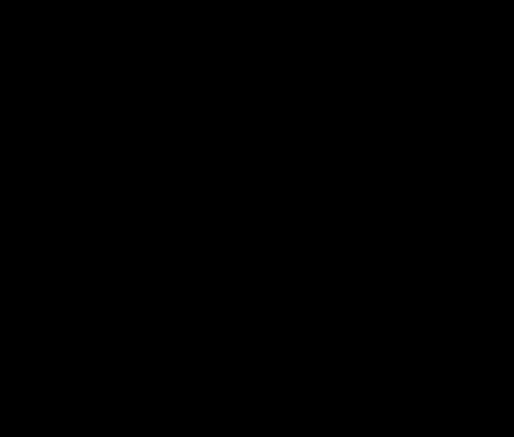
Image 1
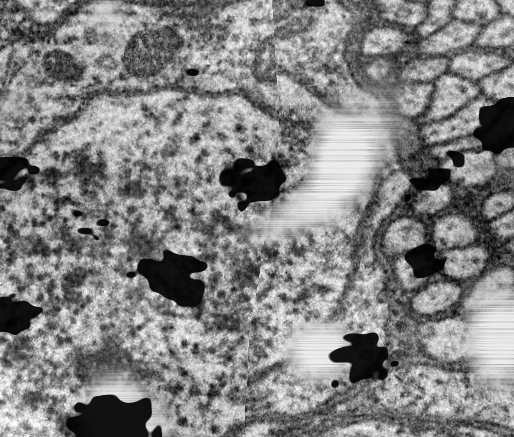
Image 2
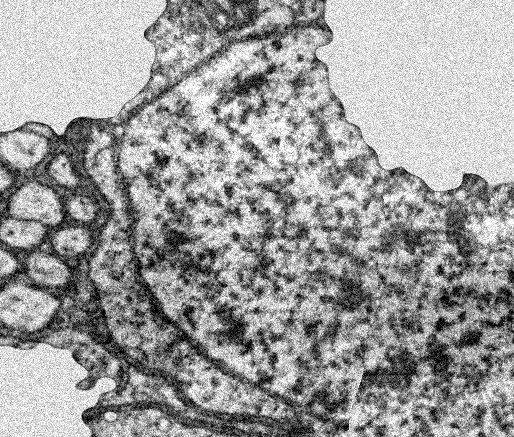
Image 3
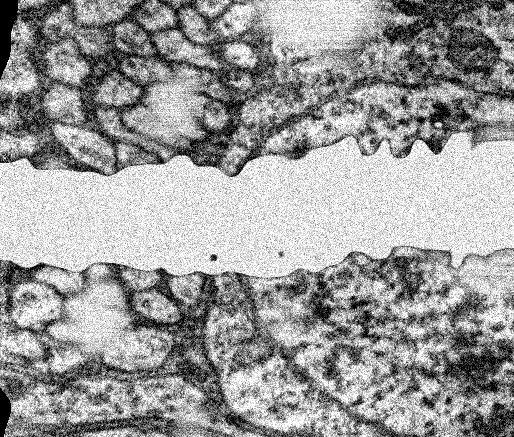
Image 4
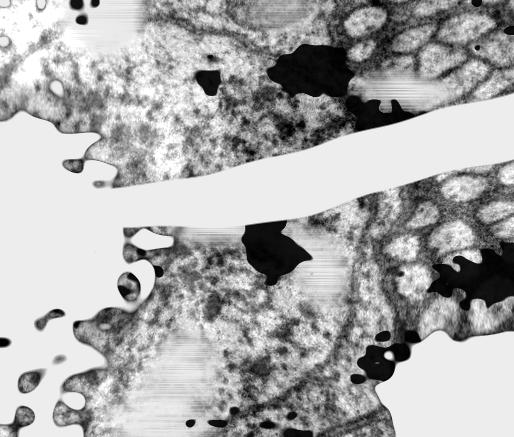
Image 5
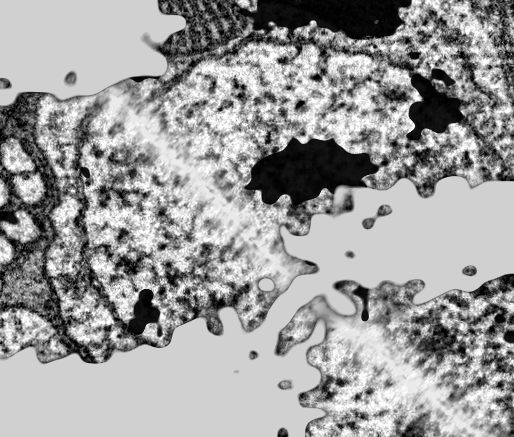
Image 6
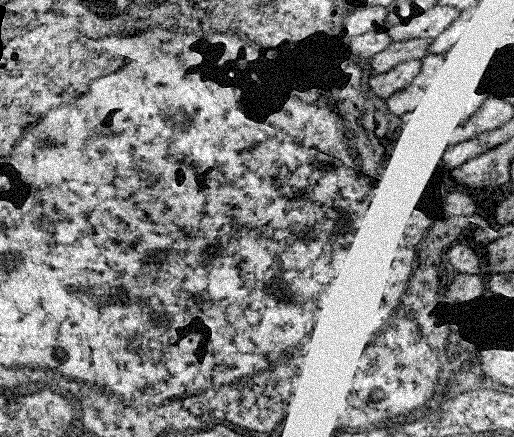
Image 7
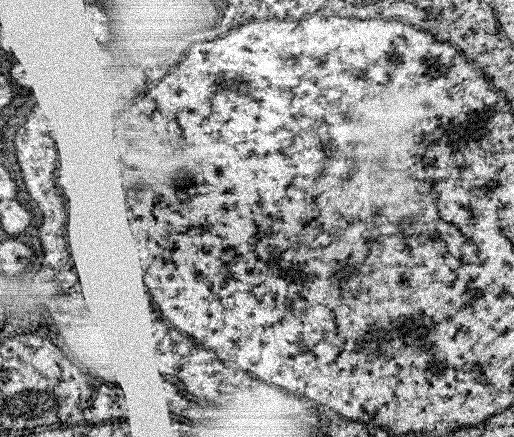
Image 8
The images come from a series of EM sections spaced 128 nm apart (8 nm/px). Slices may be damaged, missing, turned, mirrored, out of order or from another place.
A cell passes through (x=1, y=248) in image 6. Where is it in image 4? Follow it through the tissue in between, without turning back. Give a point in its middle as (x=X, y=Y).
(x=152, y=305)

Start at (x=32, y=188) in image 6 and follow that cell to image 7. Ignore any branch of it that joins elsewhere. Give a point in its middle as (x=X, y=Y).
(x=461, y=256)

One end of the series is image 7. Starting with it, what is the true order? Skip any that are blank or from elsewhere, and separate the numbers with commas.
7, 4, 2, 5, 3, 8, 6

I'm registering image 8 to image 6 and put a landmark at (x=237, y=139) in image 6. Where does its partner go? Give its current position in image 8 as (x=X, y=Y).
(x=235, y=118)

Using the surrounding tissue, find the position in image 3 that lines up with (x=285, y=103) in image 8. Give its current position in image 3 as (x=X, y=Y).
(x=293, y=107)

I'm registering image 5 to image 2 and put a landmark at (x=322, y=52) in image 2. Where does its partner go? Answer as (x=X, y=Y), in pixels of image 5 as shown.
(x=295, y=39)

